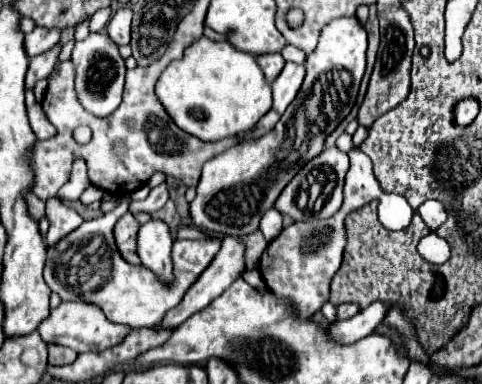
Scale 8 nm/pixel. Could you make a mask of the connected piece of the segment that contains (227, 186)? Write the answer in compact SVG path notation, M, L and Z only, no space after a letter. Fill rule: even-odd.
M342 17L322 29L318 47L306 55L306 79L290 107L270 133L258 139L242 139L232 149L216 155L204 163L196 199L190 203L190 217L194 225L216 235L244 237L256 233L262 211L274 207L274 201L292 177L314 159L326 137L352 111L358 87L366 67L366 31L356 17ZM304 121L318 131L304 131Z

